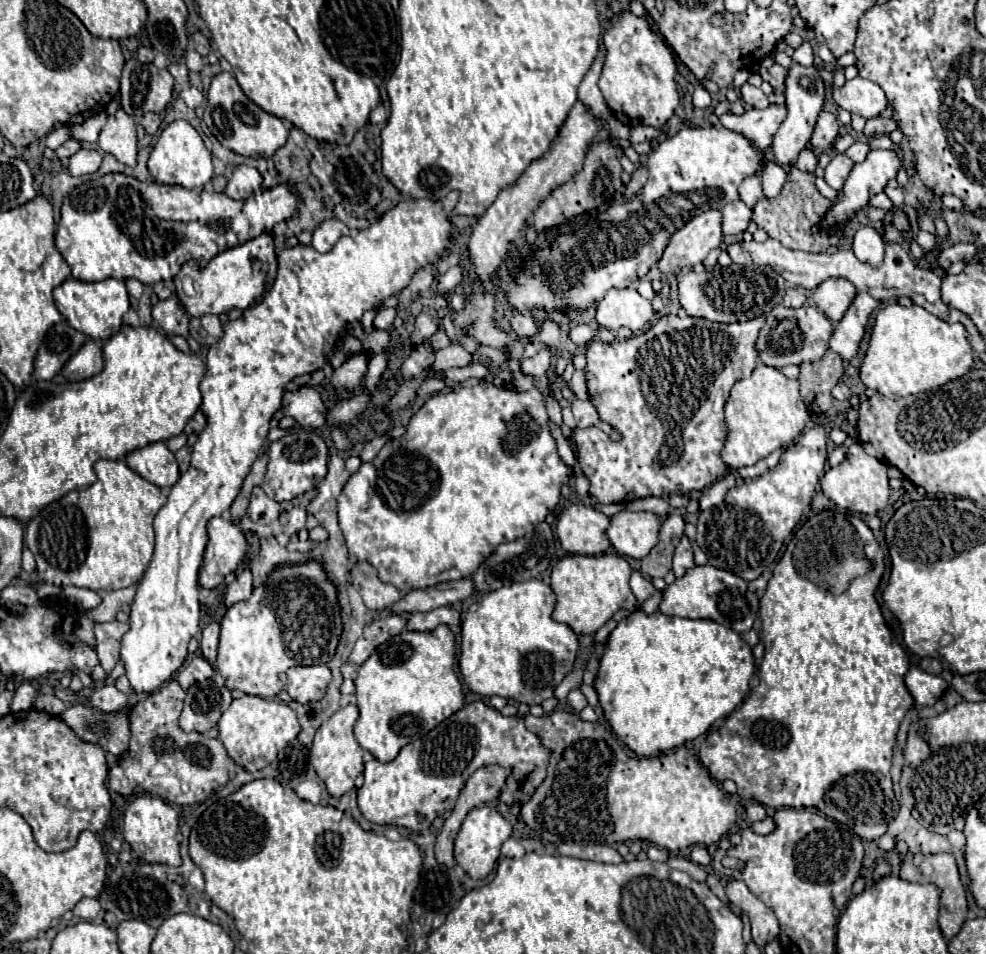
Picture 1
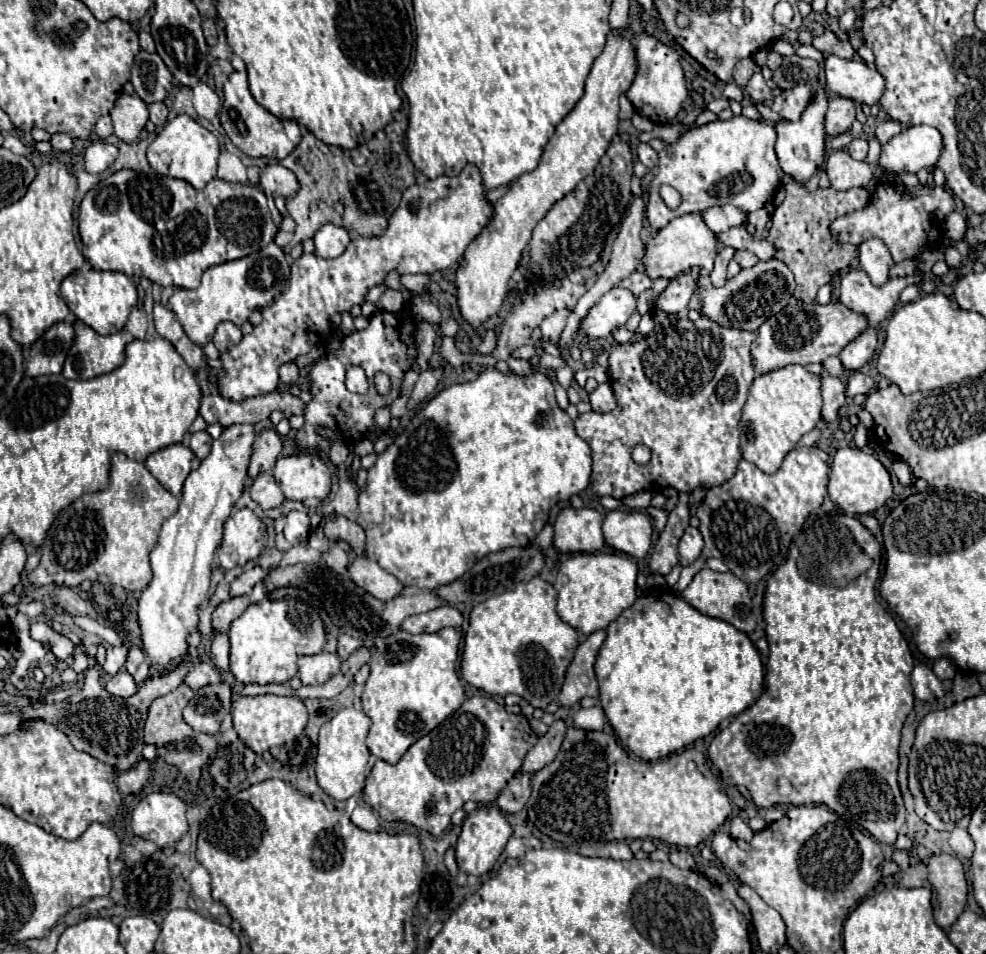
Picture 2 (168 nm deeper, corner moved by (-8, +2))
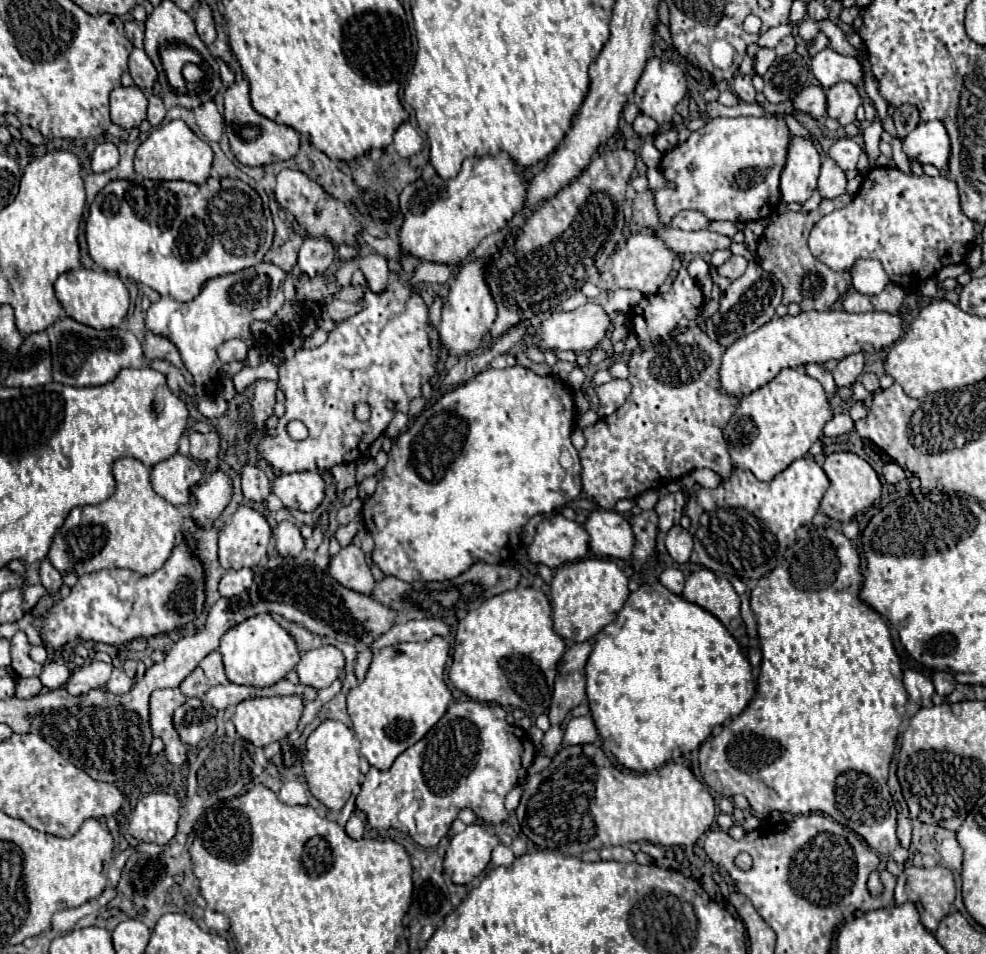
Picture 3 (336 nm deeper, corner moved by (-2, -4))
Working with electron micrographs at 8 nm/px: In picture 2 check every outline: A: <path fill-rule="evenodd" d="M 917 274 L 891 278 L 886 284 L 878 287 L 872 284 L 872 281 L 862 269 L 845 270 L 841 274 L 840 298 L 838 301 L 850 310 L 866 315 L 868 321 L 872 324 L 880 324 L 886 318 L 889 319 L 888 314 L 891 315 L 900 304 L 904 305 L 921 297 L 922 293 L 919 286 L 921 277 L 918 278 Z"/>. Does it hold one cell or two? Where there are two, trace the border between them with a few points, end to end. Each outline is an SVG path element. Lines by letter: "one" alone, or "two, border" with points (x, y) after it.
A: two, border (918, 283), (910, 283), (899, 294), (898, 301), (900, 303)

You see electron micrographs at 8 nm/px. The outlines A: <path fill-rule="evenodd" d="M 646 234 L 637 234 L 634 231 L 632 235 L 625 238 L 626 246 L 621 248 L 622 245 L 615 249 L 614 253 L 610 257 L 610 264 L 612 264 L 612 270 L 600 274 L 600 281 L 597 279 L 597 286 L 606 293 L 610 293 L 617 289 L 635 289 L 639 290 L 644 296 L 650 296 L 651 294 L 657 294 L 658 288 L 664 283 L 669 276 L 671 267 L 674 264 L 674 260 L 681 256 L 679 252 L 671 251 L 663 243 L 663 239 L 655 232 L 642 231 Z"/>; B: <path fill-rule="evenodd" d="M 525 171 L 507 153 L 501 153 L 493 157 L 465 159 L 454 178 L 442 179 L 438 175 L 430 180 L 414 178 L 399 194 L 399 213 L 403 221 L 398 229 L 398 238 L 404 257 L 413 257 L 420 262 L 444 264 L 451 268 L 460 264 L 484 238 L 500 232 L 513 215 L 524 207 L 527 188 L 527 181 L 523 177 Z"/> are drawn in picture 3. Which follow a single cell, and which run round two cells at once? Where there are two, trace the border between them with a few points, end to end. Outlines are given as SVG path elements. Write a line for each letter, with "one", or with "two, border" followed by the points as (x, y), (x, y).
A: one
B: one

